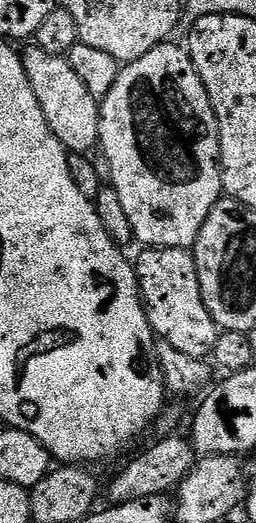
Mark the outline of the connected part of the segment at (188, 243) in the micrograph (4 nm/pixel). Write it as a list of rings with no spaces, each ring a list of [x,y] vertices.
[[[164,44],[162,46],[158,46],[157,48],[153,48],[150,50],[148,54],[145,56],[141,56],[141,60],[137,60],[136,62],[129,62],[126,63],[120,69],[119,75],[118,75],[118,85],[120,87],[123,86],[139,86],[139,91],[136,92],[135,94],[135,99],[132,100],[131,102],[131,114],[111,114],[102,119],[99,124],[99,146],[101,147],[101,151],[103,150],[103,154],[107,158],[111,158],[115,154],[115,142],[119,142],[120,150],[119,150],[119,158],[121,161],[123,161],[123,170],[127,174],[119,174],[115,178],[115,182],[113,182],[113,189],[117,192],[117,196],[121,200],[121,208],[125,208],[125,216],[129,216],[129,224],[131,225],[131,233],[133,235],[134,241],[137,243],[139,242],[144,242],[142,245],[147,248],[158,248],[161,250],[185,250],[191,247],[194,247],[196,243],[198,243],[199,240],[199,233],[201,232],[201,228],[206,224],[207,218],[211,214],[211,209],[215,207],[216,204],[219,203],[219,201],[224,197],[225,191],[223,189],[223,176],[224,176],[224,171],[221,169],[221,162],[219,166],[219,158],[221,159],[221,147],[219,145],[219,121],[217,120],[217,116],[215,115],[215,110],[214,108],[211,107],[211,101],[209,100],[209,96],[207,95],[207,89],[205,88],[205,84],[201,80],[201,76],[197,72],[197,68],[193,64],[193,60],[191,59],[190,53],[186,49],[183,50],[179,46],[171,46],[172,44]]]

